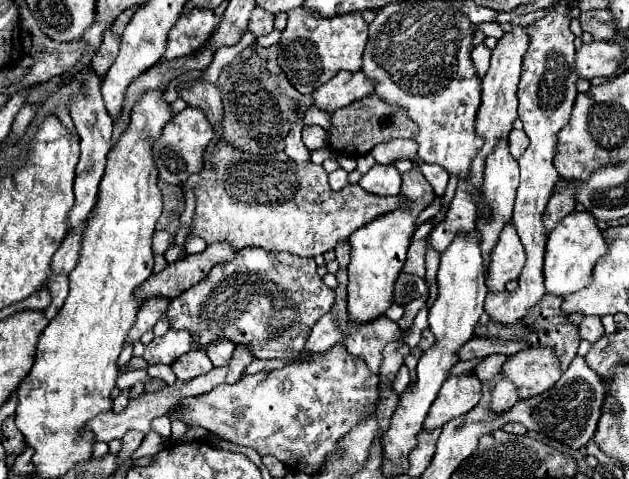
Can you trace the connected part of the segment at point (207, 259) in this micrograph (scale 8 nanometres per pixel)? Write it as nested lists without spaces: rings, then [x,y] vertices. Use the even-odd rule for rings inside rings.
[[[227,242],[209,244],[199,254],[187,254],[185,258],[169,264],[163,272],[149,276],[149,280],[145,280],[145,284],[141,286],[141,300],[147,300],[151,296],[165,296],[173,300],[193,284],[199,284],[213,266],[231,262],[235,256],[237,250]]]

